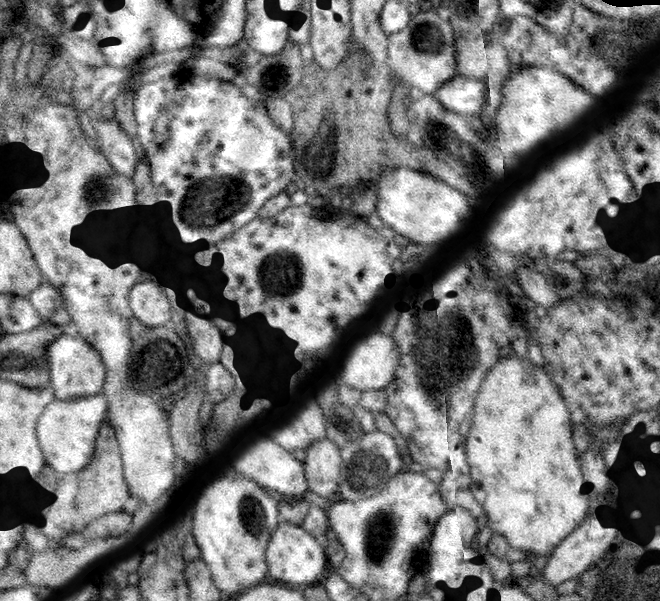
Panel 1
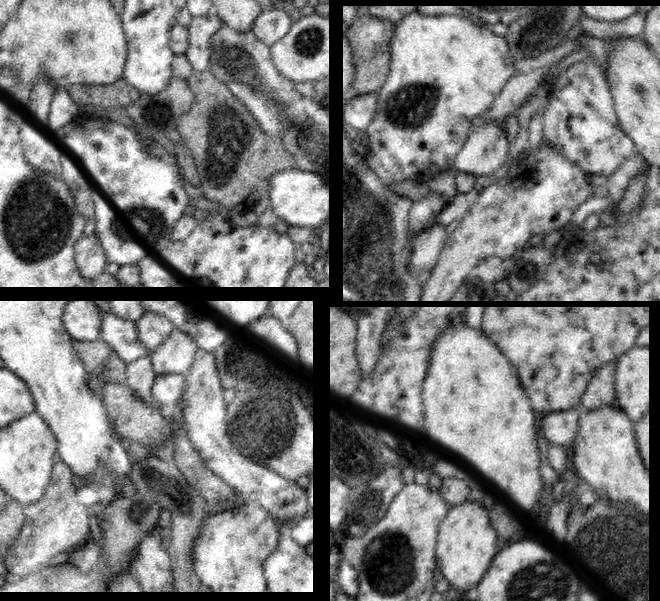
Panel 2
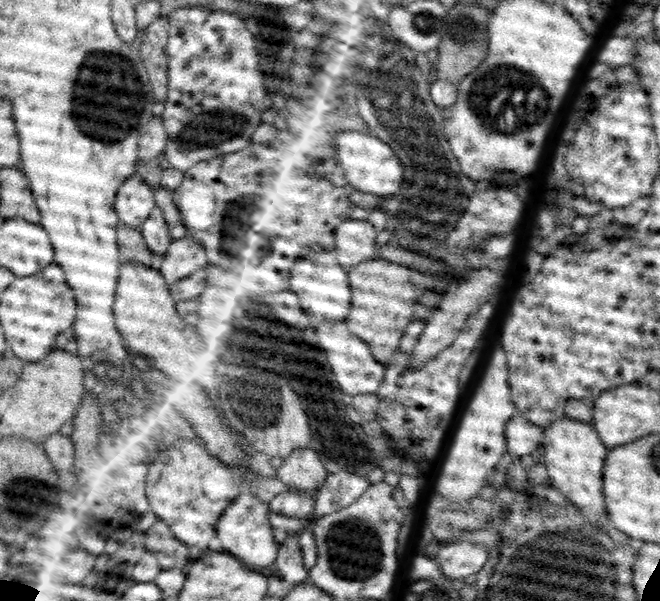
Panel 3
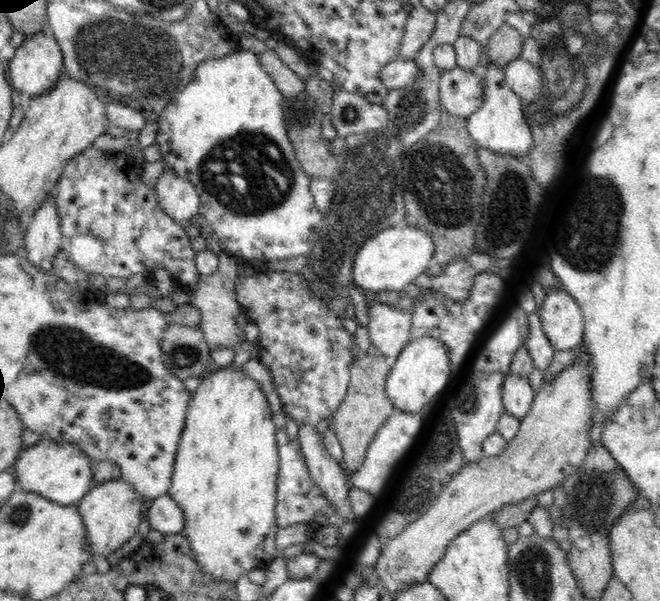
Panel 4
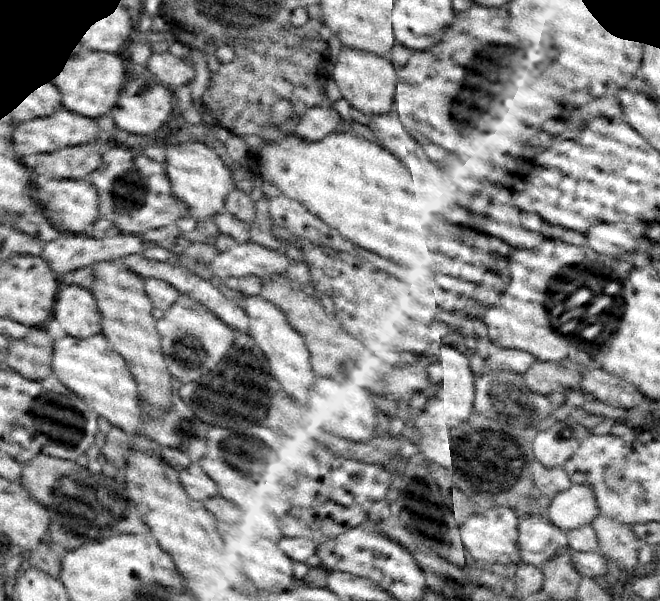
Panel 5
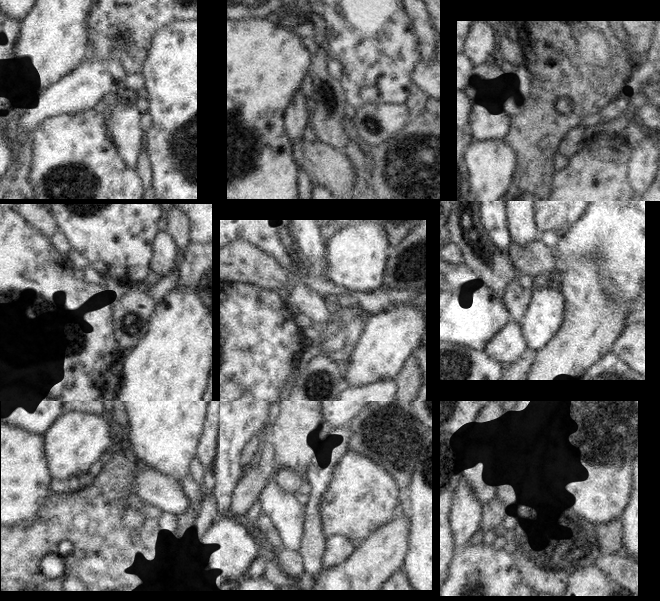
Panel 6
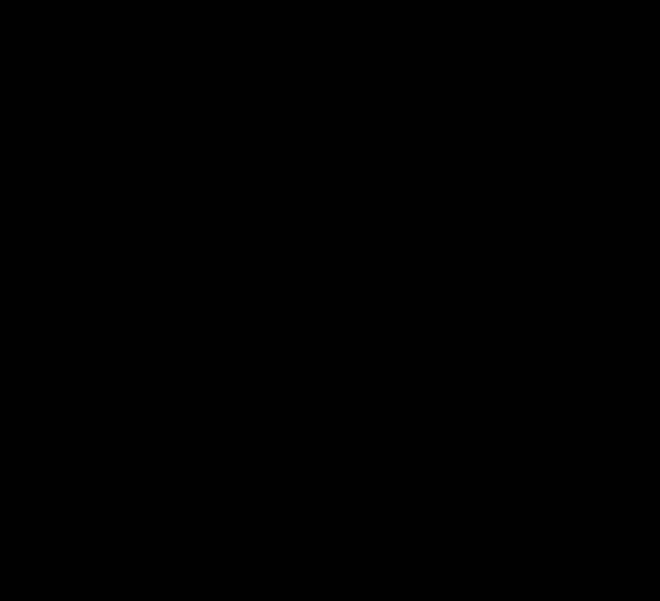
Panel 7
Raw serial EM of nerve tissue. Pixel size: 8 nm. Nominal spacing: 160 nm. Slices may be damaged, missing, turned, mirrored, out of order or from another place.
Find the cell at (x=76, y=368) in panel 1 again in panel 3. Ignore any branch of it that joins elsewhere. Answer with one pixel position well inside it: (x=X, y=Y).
(x=19, y=245)

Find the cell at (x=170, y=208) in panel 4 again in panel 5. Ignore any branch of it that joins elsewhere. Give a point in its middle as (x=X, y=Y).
(x=614, y=238)

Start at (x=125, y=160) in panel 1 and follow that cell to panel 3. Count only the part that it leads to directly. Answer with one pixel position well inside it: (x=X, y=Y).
(x=122, y=9)

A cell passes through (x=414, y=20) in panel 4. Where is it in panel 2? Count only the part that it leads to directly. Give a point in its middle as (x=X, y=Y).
(x=229, y=1)

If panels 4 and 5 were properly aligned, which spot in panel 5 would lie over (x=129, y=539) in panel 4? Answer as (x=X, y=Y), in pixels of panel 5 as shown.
(x=331, y=64)

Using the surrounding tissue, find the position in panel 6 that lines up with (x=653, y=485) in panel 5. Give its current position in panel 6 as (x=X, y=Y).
(x=361, y=12)

